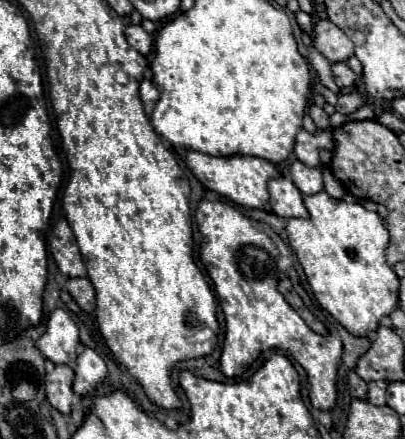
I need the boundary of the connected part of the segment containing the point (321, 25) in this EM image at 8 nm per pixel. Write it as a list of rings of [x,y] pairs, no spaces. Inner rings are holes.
[[[327,19],[317,21],[313,31],[313,45],[331,63],[347,61],[353,55],[353,41]]]

